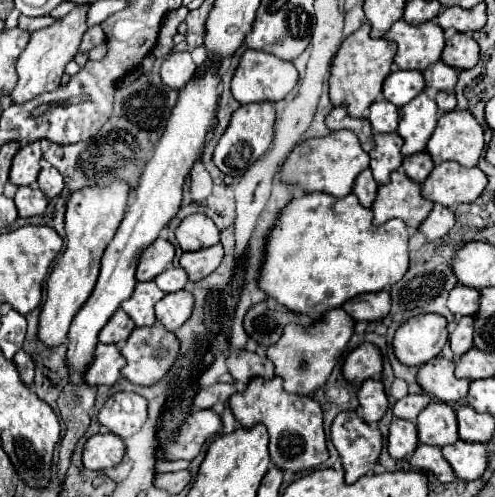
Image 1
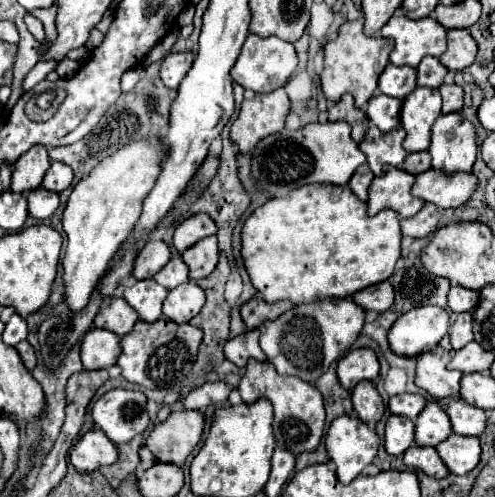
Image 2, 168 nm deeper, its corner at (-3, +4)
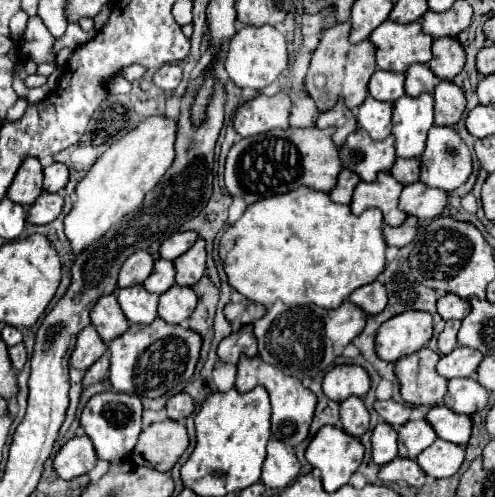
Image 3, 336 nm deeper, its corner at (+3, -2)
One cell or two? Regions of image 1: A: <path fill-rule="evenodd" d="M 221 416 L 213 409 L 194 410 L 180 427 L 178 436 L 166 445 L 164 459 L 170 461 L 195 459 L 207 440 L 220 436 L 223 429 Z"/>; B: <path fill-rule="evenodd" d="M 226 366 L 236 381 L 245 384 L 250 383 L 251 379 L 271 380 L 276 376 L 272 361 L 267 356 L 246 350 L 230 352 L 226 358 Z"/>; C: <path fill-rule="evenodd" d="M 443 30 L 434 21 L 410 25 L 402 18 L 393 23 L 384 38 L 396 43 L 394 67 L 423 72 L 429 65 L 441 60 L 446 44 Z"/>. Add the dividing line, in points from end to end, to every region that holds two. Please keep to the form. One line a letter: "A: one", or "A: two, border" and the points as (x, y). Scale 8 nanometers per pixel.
A: one
B: one
C: one

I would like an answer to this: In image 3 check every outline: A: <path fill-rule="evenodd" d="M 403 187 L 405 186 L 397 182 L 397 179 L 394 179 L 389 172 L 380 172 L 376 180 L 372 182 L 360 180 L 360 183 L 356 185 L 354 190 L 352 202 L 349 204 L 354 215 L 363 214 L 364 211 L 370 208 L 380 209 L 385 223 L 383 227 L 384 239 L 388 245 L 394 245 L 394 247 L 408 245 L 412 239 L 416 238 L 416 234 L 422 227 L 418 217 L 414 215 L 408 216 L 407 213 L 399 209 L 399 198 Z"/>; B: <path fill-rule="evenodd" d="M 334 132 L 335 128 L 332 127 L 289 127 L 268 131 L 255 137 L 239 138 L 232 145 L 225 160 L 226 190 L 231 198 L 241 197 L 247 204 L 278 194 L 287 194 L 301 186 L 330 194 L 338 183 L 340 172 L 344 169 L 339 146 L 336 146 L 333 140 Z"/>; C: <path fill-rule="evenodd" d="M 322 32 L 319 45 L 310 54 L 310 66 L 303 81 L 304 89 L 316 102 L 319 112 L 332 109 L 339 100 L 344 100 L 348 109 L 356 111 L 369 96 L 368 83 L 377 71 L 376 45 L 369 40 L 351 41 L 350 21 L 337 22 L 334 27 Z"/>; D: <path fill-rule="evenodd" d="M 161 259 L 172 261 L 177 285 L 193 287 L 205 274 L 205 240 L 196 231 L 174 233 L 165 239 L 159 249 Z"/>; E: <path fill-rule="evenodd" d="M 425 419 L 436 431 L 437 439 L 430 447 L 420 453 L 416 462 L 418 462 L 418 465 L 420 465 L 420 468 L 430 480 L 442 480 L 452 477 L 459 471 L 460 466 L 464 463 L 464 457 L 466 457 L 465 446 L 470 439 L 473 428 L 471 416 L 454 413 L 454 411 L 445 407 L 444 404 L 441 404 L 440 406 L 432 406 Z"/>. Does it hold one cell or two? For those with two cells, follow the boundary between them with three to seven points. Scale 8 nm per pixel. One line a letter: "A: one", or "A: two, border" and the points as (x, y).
A: two, border (409, 216), (398, 225), (385, 224)
B: one
C: one
D: two, border (199, 238), (186, 250), (172, 261)
E: two, border (437, 438), (443, 438), (464, 446)

